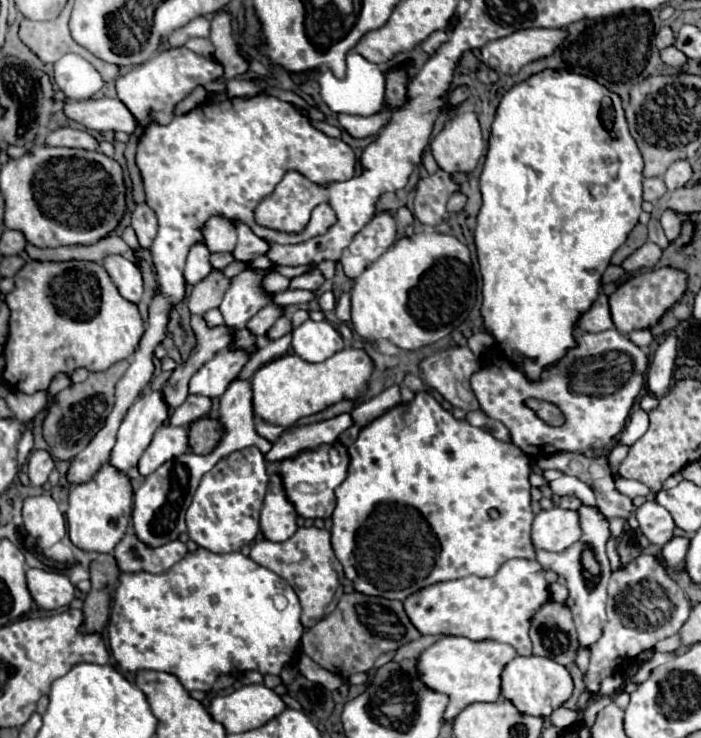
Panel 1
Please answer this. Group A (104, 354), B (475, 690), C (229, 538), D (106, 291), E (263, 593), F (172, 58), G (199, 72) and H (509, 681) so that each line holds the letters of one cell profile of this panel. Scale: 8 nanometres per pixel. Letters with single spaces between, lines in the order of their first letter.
A D
B
C
E
F G
H

